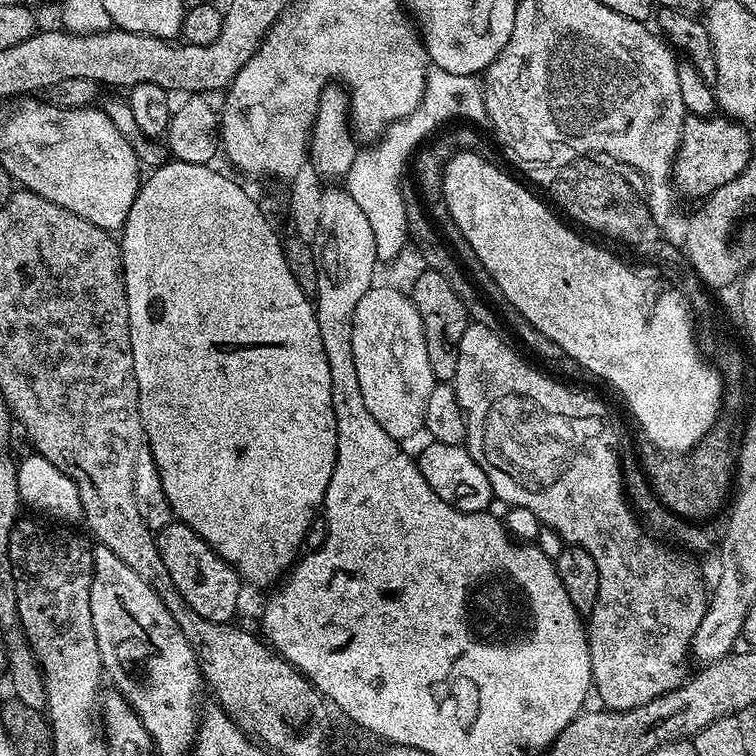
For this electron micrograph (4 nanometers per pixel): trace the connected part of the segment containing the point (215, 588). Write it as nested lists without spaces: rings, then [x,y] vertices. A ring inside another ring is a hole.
[[[167,524],[155,533],[155,538],[158,554],[162,554],[162,563],[166,565],[174,586],[178,586],[178,594],[182,594],[186,603],[197,614],[202,614],[202,618],[219,624],[229,623],[240,604],[240,588],[242,589],[242,581],[235,568],[185,524]]]

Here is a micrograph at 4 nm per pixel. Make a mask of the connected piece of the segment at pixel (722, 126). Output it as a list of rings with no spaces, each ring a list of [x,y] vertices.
[[[723,114],[707,116],[685,115],[684,129],[680,139],[680,149],[672,162],[672,180],[677,193],[684,196],[703,198],[710,195],[718,186],[734,182],[742,170],[754,159],[752,140],[743,123]]]

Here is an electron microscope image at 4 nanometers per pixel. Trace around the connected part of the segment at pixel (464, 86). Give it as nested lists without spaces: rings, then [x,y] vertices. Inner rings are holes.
[[[432,66],[428,69],[426,90],[419,106],[406,118],[389,124],[371,147],[364,146],[357,151],[354,166],[350,166],[346,177],[346,191],[350,194],[350,198],[354,198],[354,202],[358,202],[359,208],[366,213],[366,219],[370,221],[370,230],[374,233],[377,261],[389,262],[398,258],[400,252],[409,243],[406,206],[404,192],[402,187],[400,188],[400,175],[403,174],[407,164],[409,167],[417,149],[433,133],[443,129],[445,127],[443,124],[447,120],[460,120],[456,122],[473,120],[476,124],[485,123],[488,120],[488,111],[484,101],[484,89],[476,76],[450,74],[450,70]]]

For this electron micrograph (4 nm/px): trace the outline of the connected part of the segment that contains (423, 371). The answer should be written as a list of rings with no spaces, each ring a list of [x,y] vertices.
[[[383,286],[372,287],[362,302],[358,302],[358,310],[354,310],[352,345],[358,386],[362,386],[362,402],[366,402],[366,410],[370,410],[374,422],[401,442],[421,435],[426,401],[438,381],[430,370],[422,318],[411,295]]]

